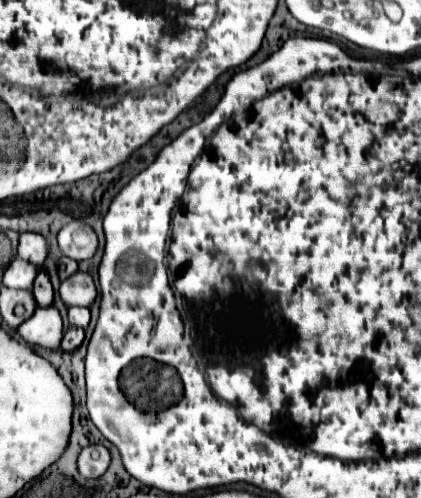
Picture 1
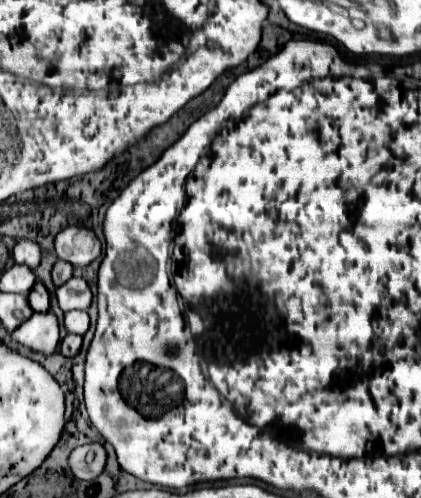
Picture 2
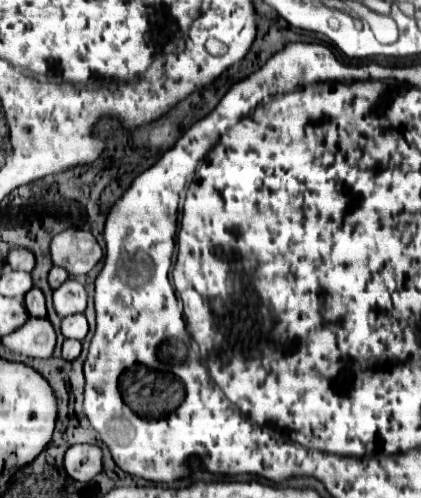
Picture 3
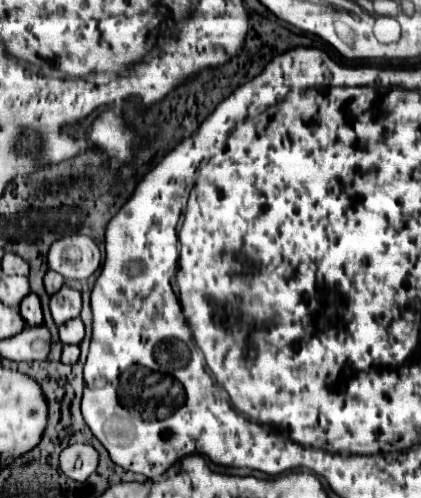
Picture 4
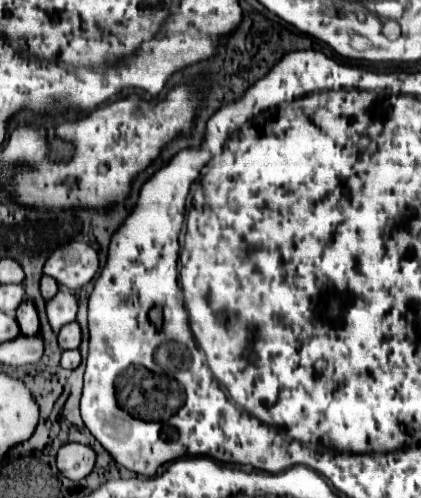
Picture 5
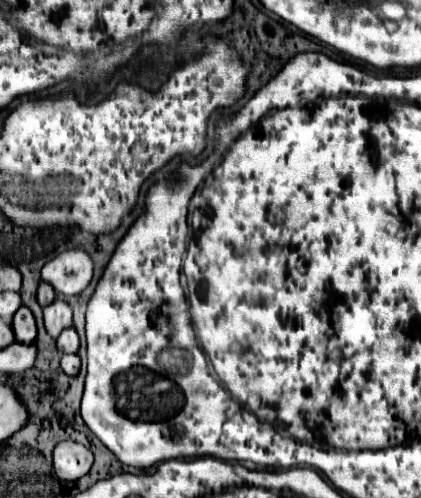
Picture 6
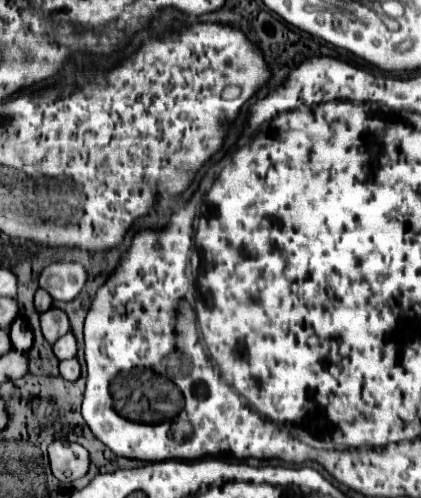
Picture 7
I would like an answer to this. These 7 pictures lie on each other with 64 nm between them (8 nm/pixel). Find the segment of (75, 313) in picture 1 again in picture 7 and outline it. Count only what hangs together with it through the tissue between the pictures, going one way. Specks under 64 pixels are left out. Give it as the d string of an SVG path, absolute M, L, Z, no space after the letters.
M66 332L64 336L60 336L56 342L54 342L54 352L58 356L58 360L68 360L68 358L74 358L76 356L76 338L72 332Z

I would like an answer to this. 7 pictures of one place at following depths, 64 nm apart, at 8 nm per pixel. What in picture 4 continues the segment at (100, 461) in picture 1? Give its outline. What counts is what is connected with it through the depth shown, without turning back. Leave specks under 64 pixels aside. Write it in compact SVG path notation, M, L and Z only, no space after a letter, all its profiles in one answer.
M70 444L60 454L60 470L78 482L86 482L98 468L98 452L90 444Z

